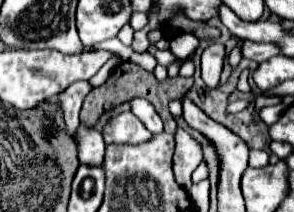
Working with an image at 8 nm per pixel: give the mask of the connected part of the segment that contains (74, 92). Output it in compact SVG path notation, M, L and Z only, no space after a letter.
M79 81L71 87L67 87L63 93L47 99L49 103L55 103L55 105L61 105L61 111L63 111L63 121L65 121L65 131L67 133L73 133L73 129L77 129L77 123L79 123L79 111L81 111L81 105L83 105L83 99L85 95L91 91L91 85L87 81Z

